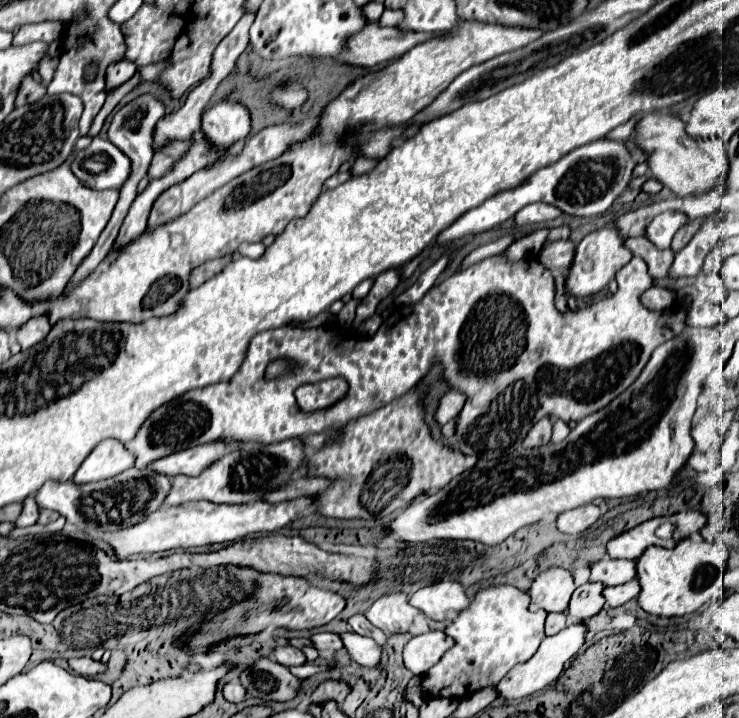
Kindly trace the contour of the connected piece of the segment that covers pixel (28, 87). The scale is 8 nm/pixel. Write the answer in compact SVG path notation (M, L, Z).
M24 76L22 84L20 84L20 92L16 94L16 104L14 106L24 106L24 104L34 104L36 100L44 98L46 88L42 84L38 84L32 76Z

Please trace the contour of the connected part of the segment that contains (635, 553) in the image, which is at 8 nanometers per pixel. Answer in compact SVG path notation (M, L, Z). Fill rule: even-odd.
M652 518L652 520L646 520L642 524L638 524L636 528L630 528L626 532L622 532L620 536L612 538L606 546L606 554L610 558L628 558L628 560L636 560L648 546L656 544L656 546L666 546L666 548L672 548L676 542L676 536L680 538L682 532L686 532L686 524L682 526L684 520L680 520L680 524L676 524L676 528L680 528L674 536L675 526L669 522L664 522L664 518ZM672 537L672 544L668 544L666 540Z

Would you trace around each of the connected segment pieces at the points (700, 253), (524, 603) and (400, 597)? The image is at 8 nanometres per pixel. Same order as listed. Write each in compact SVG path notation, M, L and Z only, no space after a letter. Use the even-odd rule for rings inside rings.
M708 218L706 224L698 230L698 234L680 252L674 254L674 264L668 270L670 278L702 274L704 258L718 240L718 236L716 236L718 228L712 228L712 226L714 226L714 222L712 222L712 218Z
M514 586L480 588L470 606L444 630L456 644L424 674L424 692L442 698L466 698L484 686L496 686L510 668L526 662L544 640L544 612L528 610L530 596Z
M404 592L386 594L366 610L366 618L386 634L408 632L416 614L418 610L410 606L408 596Z

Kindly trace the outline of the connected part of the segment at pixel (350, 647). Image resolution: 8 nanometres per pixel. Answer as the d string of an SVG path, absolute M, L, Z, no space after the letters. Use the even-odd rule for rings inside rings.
M342 632L340 638L354 662L362 666L376 666L380 662L380 646L376 646L372 638L364 638L356 632Z

